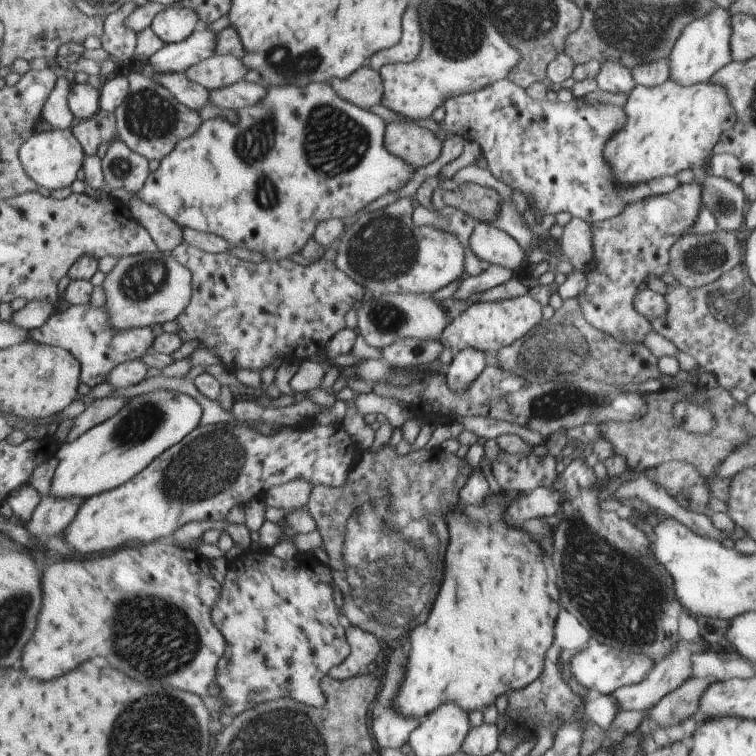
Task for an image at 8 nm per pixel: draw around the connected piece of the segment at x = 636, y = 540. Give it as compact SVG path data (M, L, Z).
M573 459L555 480L556 488L567 494L567 499L561 506L564 517L554 532L554 545L550 549L556 582L558 586L562 586L562 606L565 606L599 643L616 650L640 651L653 659L658 656L666 657L673 652L678 642L678 618L680 610L685 607L675 593L673 576L653 557L648 536L634 525L634 522L620 512L600 508L594 469L586 466L585 459Z

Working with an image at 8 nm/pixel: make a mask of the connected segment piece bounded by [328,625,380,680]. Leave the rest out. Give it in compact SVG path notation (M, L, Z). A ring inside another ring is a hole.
M354 625L346 627L346 630L349 634L352 652L344 662L341 662L340 666L334 666L330 670L328 676L333 679L346 680L365 671L366 667L371 662L374 662L378 652L380 652L378 639L371 632L362 630L359 626Z

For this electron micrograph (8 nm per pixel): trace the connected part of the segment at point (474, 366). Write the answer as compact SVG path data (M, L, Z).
M461 350L457 354L454 353L451 363L446 368L447 384L452 391L466 392L486 368L486 358L481 350Z

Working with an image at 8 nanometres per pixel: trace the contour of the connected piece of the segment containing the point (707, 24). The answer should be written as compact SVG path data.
M718 7L704 18L697 18L696 21L691 22L669 54L671 62L669 78L681 85L692 86L708 81L723 66L730 64L733 61L730 48L733 34L731 18L729 9Z

